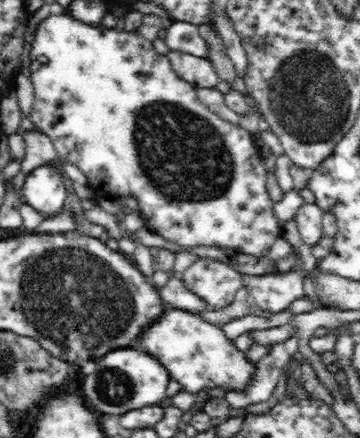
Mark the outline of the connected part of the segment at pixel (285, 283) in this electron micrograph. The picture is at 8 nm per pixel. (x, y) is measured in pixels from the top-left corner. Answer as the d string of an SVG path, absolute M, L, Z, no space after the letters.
M289 271L263 276L243 275L242 284L261 310L278 313L303 296L303 272Z

